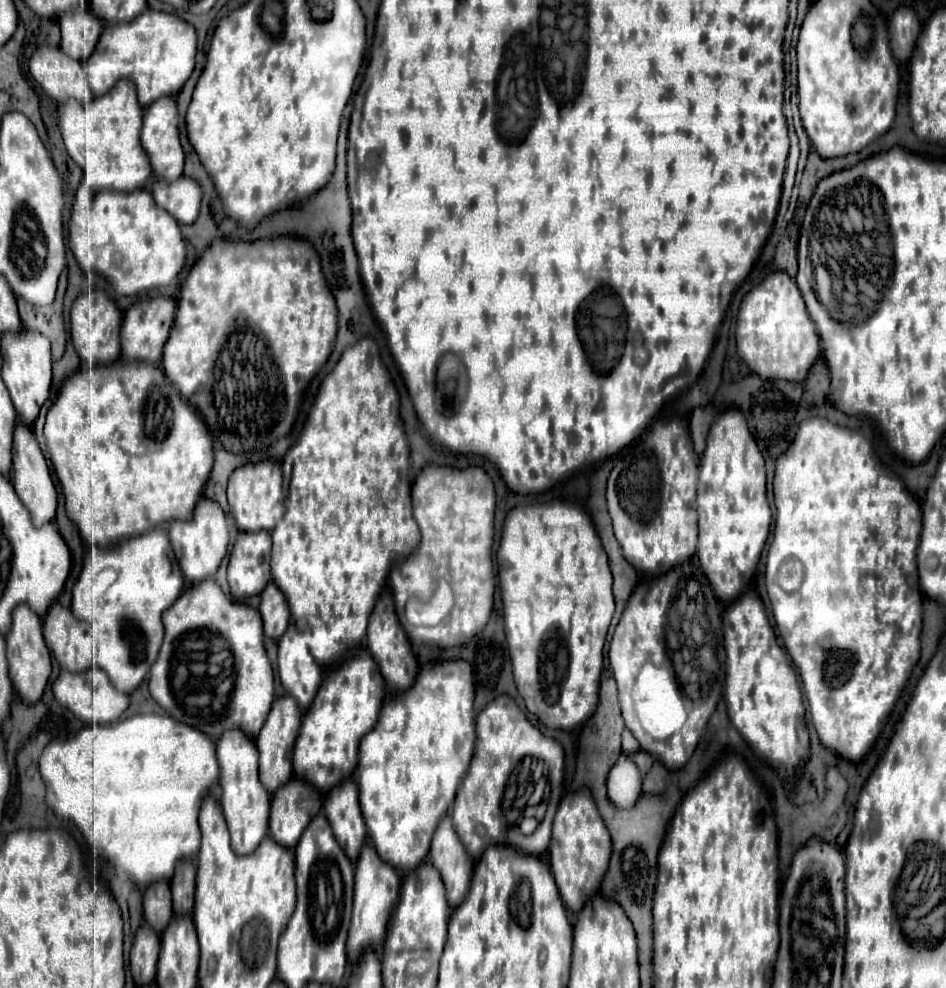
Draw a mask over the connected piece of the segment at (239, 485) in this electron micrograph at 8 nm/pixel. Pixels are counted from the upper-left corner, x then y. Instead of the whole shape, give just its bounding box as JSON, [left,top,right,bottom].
[228,460,284,532]

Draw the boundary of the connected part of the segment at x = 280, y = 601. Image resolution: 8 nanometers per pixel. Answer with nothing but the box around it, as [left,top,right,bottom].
[260,582,290,642]

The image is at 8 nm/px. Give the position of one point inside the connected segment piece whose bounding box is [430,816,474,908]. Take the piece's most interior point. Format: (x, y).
(447, 854)

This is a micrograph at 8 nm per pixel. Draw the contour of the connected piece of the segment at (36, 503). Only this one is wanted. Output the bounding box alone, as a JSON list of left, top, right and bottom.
[12,422,58,524]

